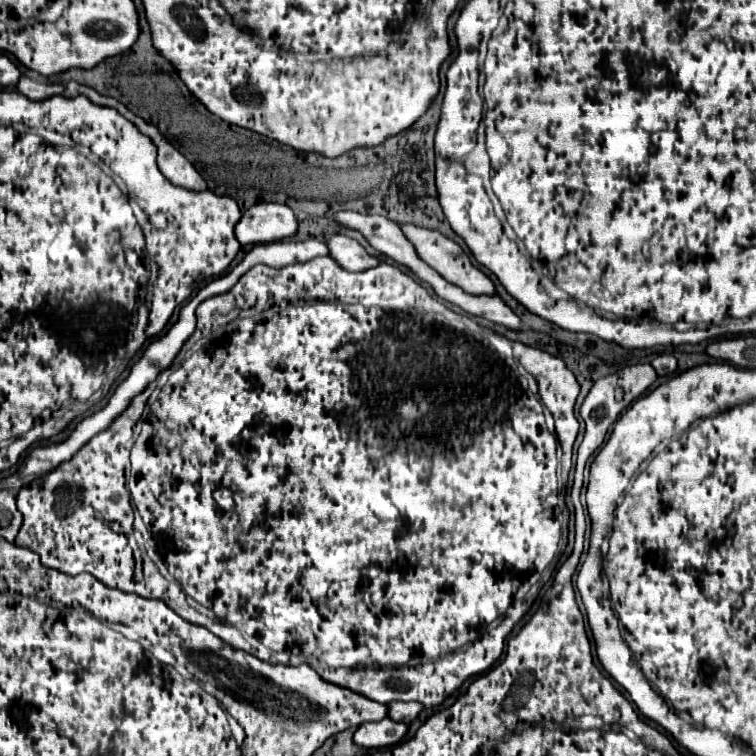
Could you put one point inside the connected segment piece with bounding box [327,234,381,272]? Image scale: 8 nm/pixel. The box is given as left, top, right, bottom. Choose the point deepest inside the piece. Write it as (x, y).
(349, 253)

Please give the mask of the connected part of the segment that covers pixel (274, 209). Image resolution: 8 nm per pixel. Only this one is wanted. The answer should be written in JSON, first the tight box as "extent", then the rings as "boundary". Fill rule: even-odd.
{"extent":[235,202,299,246],"boundary":[[[259,202],[243,212],[243,218],[235,226],[235,236],[241,246],[277,242],[295,236],[299,222],[295,212],[277,202]]]}

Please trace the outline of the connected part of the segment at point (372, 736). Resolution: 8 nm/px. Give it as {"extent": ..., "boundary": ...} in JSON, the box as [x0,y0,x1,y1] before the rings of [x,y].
{"extent":[353,718,407,748],"boundary":[[[385,718],[379,722],[361,724],[353,740],[355,744],[365,748],[387,748],[399,744],[405,738],[405,734],[407,734],[407,724]]]}

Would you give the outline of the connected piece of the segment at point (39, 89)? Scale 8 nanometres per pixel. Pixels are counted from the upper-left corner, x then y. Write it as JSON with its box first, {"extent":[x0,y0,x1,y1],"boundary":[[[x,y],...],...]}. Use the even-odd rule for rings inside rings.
{"extent":[17,76,63,100],"boundary":[[[21,76],[17,88],[29,100],[45,100],[49,96],[63,94],[63,84],[43,84],[43,82],[35,82],[35,80],[27,78],[27,76]]]}

